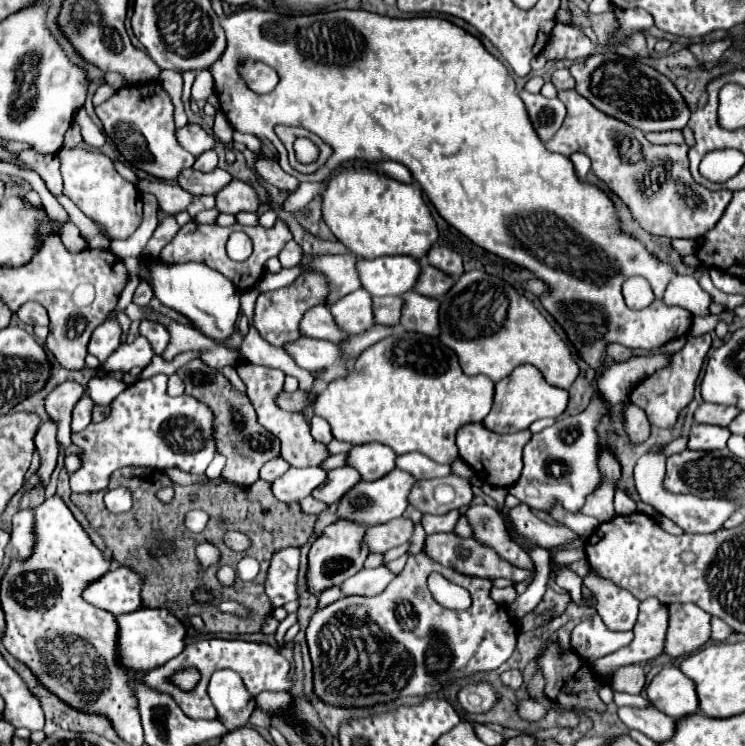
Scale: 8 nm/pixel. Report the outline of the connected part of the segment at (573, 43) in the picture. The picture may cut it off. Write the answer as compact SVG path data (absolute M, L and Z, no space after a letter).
M556 24L550 36L548 46L544 48L544 56L546 60L558 60L558 58L568 58L568 60L578 60L578 58L586 58L597 51L608 52L612 44L607 43L597 47L590 38L574 26L566 26L566 24Z

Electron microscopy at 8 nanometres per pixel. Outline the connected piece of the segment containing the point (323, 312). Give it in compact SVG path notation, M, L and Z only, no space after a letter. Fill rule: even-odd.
M328 306L312 308L312 312L308 312L308 316L304 316L304 320L300 322L300 332L304 332L304 336L324 338L324 340L330 340L336 344L348 342L352 338L350 334L346 334L344 330L338 328Z

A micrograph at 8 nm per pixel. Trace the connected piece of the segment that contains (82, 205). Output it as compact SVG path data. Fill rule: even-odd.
M70 148L58 152L62 160L62 178L64 178L64 194L92 220L102 224L110 238L124 240L134 234L134 230L142 222L142 198L140 192L124 180L112 160L106 160L102 152L90 152L84 148Z

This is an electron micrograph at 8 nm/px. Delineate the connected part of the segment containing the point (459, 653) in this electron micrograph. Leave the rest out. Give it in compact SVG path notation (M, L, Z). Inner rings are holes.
M420 552L410 556L404 570L380 594L342 596L318 608L306 630L314 664L314 692L330 704L370 706L396 696L428 696L464 672L496 670L512 656L518 628L510 612L490 598L490 588L490 578L460 574ZM434 570L470 592L470 608L448 610L432 598L426 578Z

